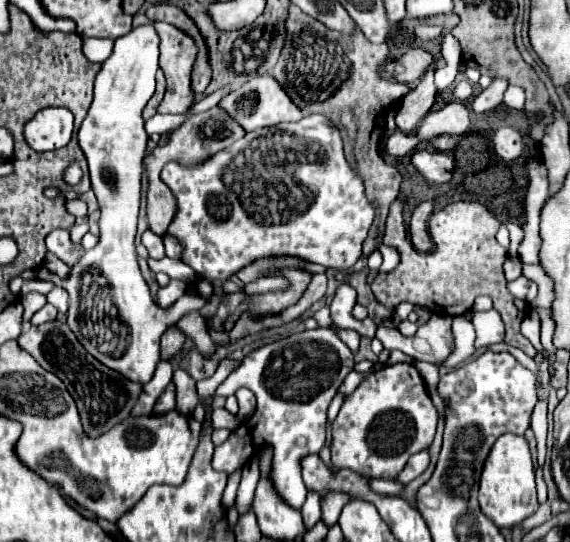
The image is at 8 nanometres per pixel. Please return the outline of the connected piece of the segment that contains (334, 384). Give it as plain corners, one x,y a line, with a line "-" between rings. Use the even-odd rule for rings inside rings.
340,285
334,301
330,305
330,317
332,327
326,327
328,333
314,333
314,337
304,337
304,333
292,333
288,337
282,337
274,343
268,343
260,349
254,349
248,353
242,361
242,365
232,371
226,381
216,389
216,395
228,397
234,395
240,387
246,387
254,391
258,405
256,413
242,423
236,431
230,433
230,437
216,447
212,457
212,467
216,471
224,471
226,475
232,475
234,471
242,469
252,453
258,447
270,445
274,447
274,465
272,465
272,481
282,495
282,499
300,509
306,499
306,485
302,481
302,459
318,453
326,443
326,421
328,421
328,407
334,395
338,393
338,387
342,385
344,377
354,369
354,355
348,349
346,343
340,341
338,329
354,329
361,335
371,338
375,336
377,325
369,320
354,319
352,309
356,305
356,291
350,285
-
304,349
314,349
318,355
302,355

